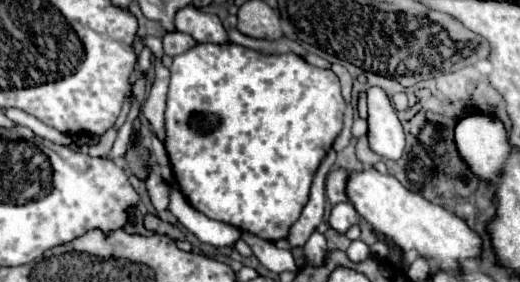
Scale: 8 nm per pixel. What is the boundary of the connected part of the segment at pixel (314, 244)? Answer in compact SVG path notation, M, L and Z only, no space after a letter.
M315 231L315 233L309 237L309 241L305 243L303 251L305 251L305 257L307 257L309 263L321 265L321 263L323 263L323 257L325 257L325 253L327 253L325 235L321 235L319 231Z

